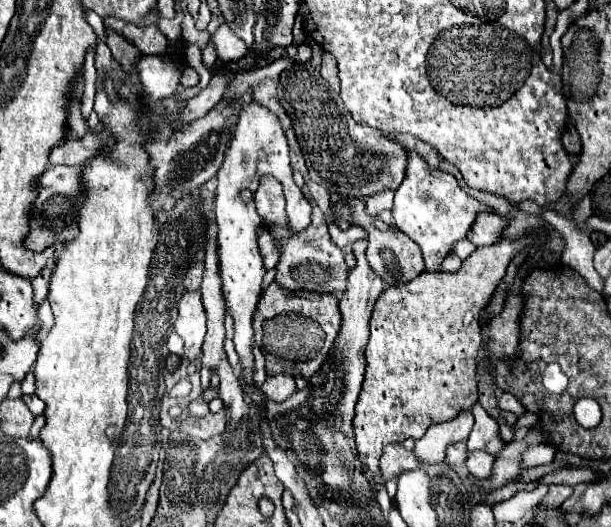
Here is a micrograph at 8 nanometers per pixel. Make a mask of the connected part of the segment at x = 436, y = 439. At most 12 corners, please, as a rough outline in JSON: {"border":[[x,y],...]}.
{"border":[[471,411],[431,425],[415,443],[415,455],[443,461],[445,447],[469,437]]}

